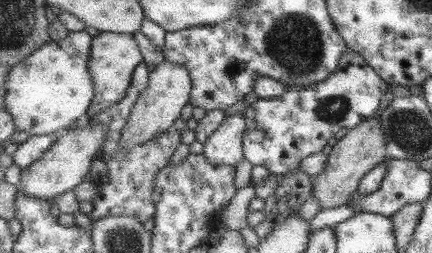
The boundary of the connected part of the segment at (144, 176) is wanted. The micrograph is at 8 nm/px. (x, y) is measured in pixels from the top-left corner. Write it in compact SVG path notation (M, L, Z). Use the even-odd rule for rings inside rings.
M145 60L139 63L133 74L128 94L119 103L104 109L92 118L93 121L99 122L109 129L101 155L101 159L108 168L109 181L99 185L99 193L93 201L93 210L90 214L93 220L103 219L112 215L130 215L135 219L141 220L141 223L145 223L145 221L149 221L151 217L154 217L157 213L154 200L156 177L161 170L170 165L171 158L175 155L175 151L179 149L179 145L181 145L183 131L187 130L187 120L181 117L175 122L172 129L162 134L156 141L149 141L133 149L125 149L120 143L132 110L136 107L136 103L144 89L149 87L150 73L152 71L149 71L147 64Z

